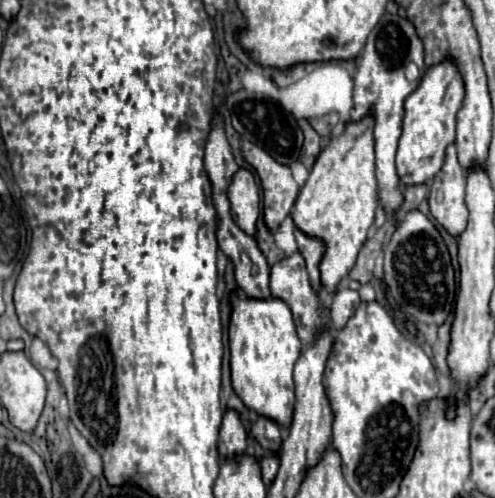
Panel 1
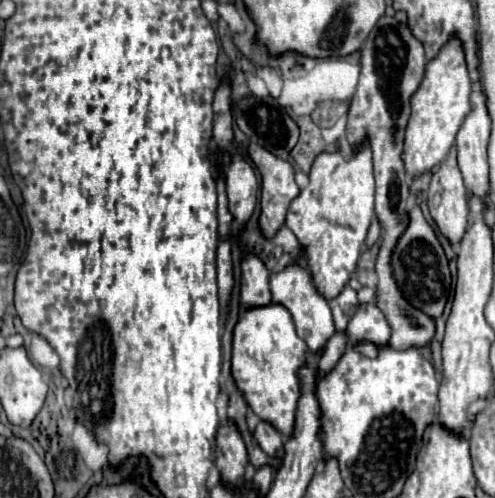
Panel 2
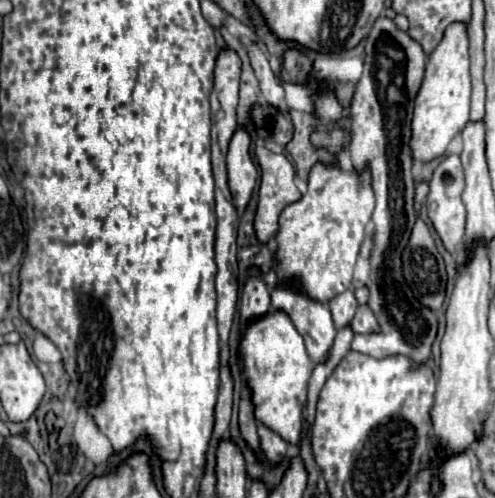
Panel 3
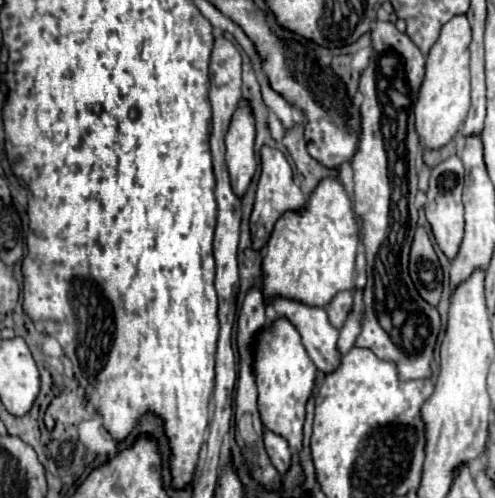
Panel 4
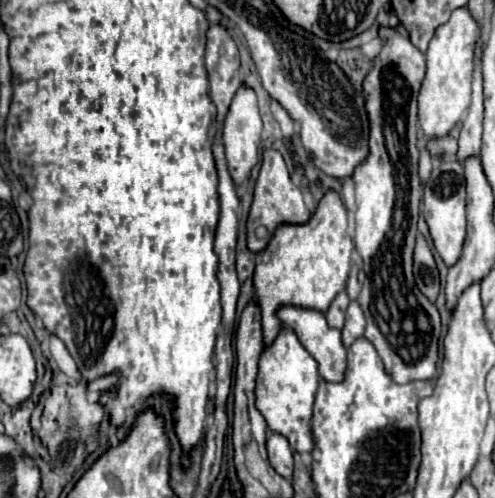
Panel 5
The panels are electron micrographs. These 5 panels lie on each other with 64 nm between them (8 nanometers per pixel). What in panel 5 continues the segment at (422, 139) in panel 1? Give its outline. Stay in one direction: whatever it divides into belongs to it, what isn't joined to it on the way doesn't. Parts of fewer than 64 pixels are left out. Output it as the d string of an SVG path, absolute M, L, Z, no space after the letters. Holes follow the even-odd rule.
M458 8L452 12L450 20L442 24L426 52L426 78L418 94L418 124L428 138L446 136L456 122L462 118L464 110L470 106L470 82L472 82L472 56L478 38L478 26L472 20L468 8Z

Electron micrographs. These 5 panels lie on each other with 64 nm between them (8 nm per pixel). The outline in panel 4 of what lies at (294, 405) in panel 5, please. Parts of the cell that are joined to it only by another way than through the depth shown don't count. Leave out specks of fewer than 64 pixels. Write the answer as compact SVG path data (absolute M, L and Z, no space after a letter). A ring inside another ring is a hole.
M276 318L272 324L268 324L268 328L264 328L264 332L260 332L260 344L256 344L256 364L252 364L252 368L256 368L258 408L262 424L268 430L284 436L290 448L300 450L306 402L316 380L316 366L312 364L300 334L288 320Z

